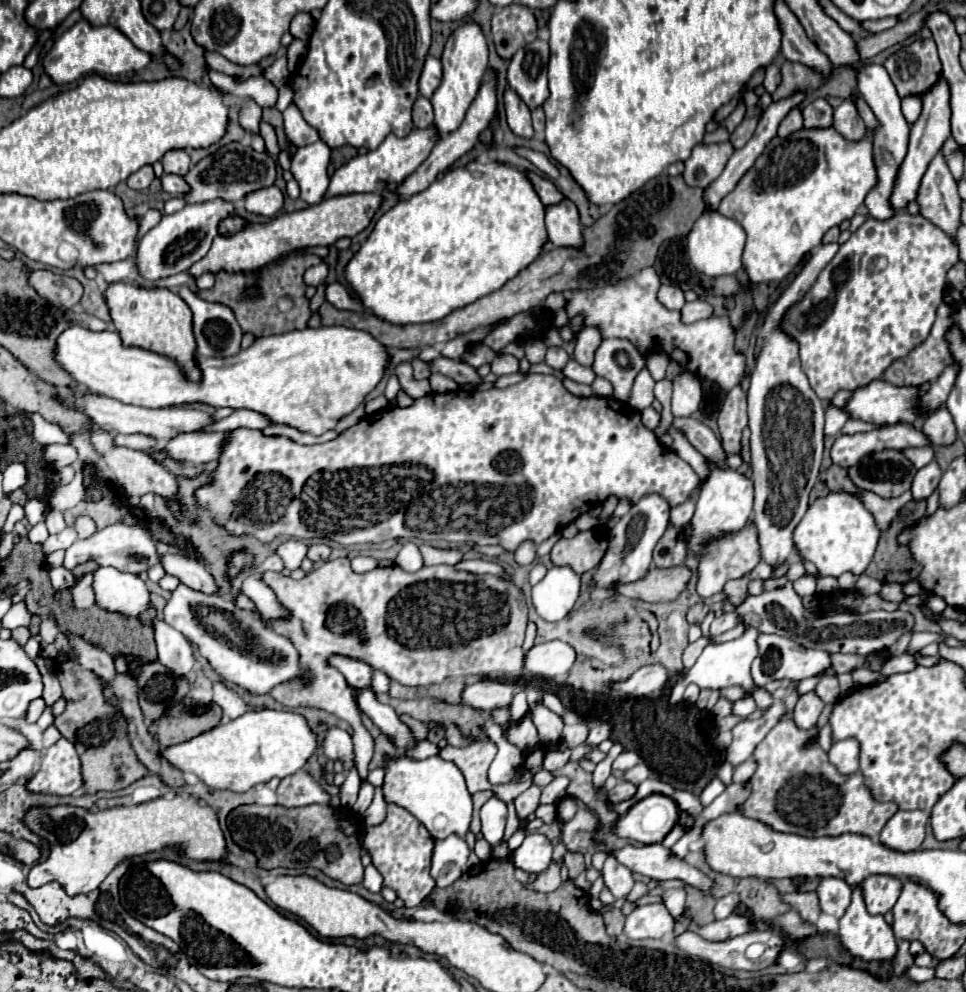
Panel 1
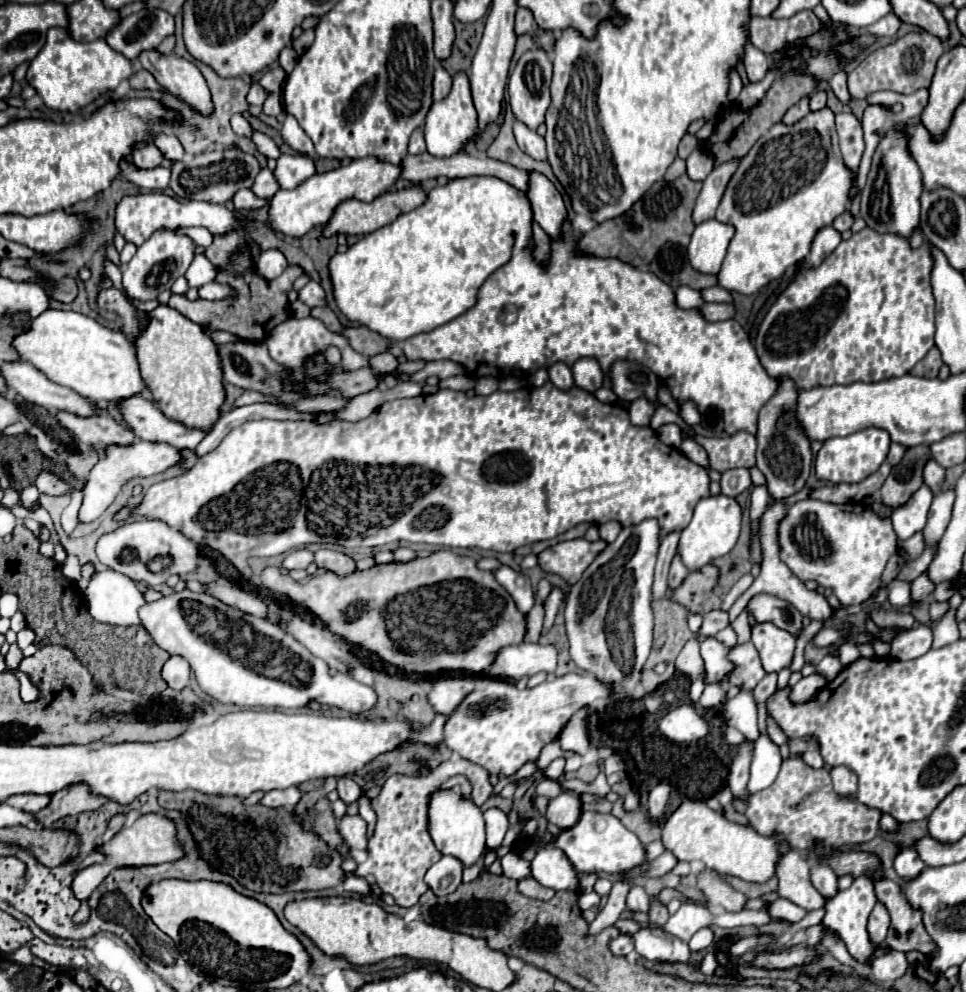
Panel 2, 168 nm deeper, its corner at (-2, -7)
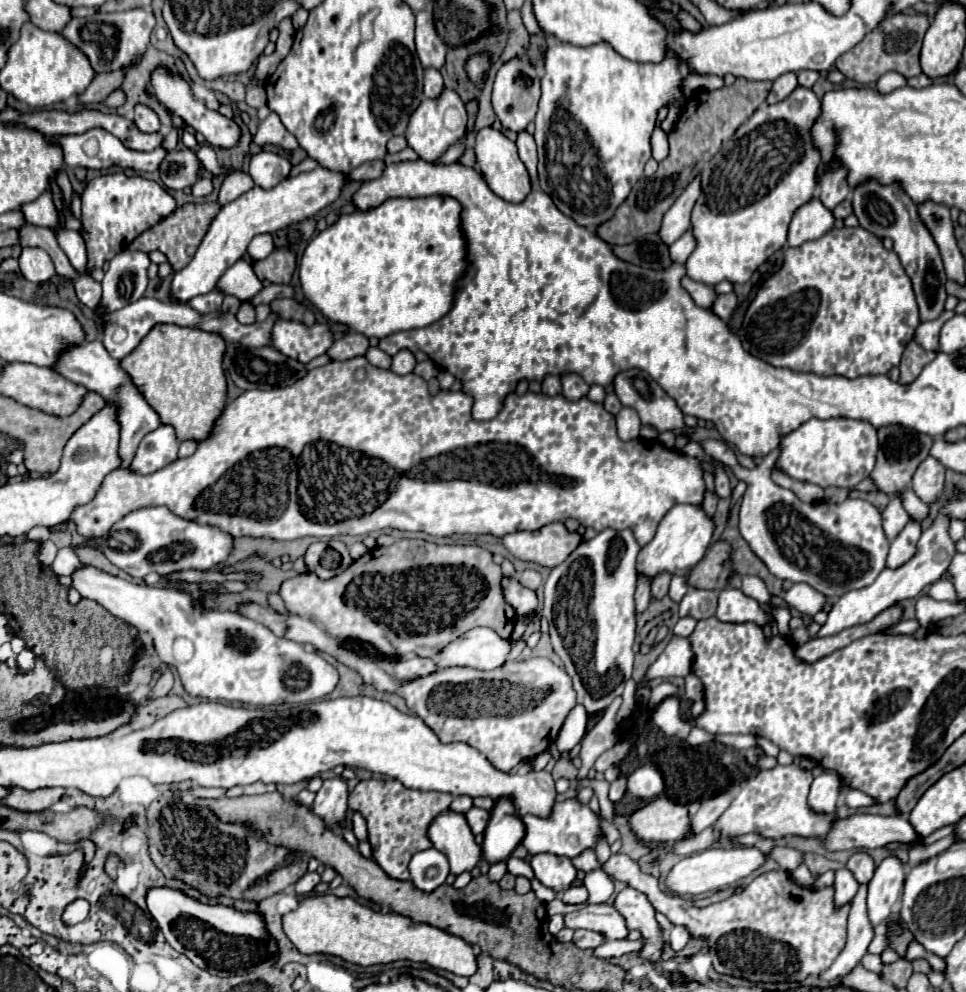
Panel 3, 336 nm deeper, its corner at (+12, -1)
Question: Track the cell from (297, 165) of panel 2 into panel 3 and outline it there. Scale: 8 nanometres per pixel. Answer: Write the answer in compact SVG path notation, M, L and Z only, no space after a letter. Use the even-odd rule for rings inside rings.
M260 152L250 158L248 174L252 176L256 186L270 190L272 186L276 186L280 180L288 176L290 168L292 164L284 156L274 154L274 152Z

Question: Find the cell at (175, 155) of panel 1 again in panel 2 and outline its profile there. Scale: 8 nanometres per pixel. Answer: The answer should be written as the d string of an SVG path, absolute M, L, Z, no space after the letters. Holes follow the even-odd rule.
M160 132L154 138L154 144L164 154L164 158L170 162L180 162L184 158L184 148L182 148L180 140L176 138L176 134L172 134L172 132Z

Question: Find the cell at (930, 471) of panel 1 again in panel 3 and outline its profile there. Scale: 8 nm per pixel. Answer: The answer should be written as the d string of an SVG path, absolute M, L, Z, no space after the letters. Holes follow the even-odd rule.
M892 496L890 504L888 504L886 510L882 512L882 528L884 528L886 538L888 538L888 540L894 540L894 538L900 534L900 530L908 524L908 520L910 520L910 518L908 518L908 512L904 510L900 498Z

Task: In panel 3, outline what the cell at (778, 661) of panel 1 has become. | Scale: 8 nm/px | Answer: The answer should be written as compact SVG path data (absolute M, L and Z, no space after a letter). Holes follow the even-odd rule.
M724 588L718 594L716 618L722 622L756 622L760 626L772 622L770 614L766 614L754 598L746 596L738 588Z

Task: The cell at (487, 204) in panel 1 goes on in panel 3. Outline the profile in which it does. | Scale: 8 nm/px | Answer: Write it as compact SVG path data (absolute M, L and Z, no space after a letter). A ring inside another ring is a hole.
M450 196L388 198L370 210L342 214L332 226L318 232L306 246L298 276L304 296L328 318L364 336L384 338L400 330L424 328L452 308L458 278L466 270L466 240L460 230L458 200Z

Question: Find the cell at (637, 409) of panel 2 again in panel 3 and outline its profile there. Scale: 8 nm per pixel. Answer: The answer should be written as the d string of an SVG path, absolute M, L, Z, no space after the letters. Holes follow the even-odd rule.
M622 408L618 414L616 414L616 428L618 428L618 436L620 440L634 440L640 436L640 418L636 414L636 410L632 408Z

